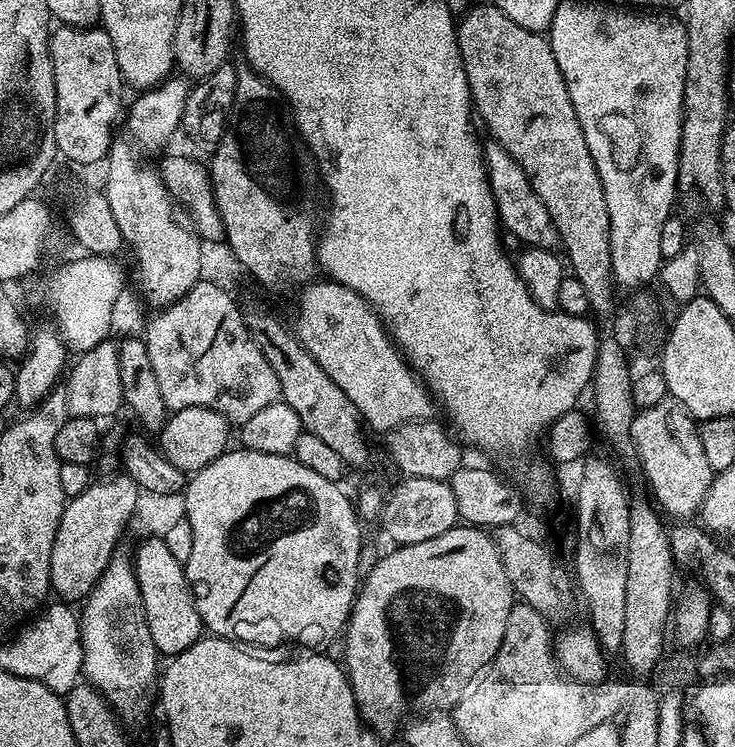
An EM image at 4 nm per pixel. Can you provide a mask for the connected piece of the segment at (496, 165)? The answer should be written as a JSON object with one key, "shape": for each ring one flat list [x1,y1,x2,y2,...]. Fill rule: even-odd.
{"shape":[[495,142,483,145,484,164,488,167,488,185,492,191,492,197,496,203,496,215,503,231,508,232,516,240,521,240,522,245,528,248,543,248,556,250,561,247,560,235,546,210,542,206,542,198,534,194,530,186,530,178,526,178,526,172,502,146],[508,231,508,232,507,232]]}

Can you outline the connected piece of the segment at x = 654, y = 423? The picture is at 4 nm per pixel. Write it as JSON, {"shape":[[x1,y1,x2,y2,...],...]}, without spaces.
{"shape":[[669,398,658,402,658,406,637,411,632,423,632,437,636,443,638,468,644,471,656,495,655,503,665,513,668,511,670,515,676,516,672,518,677,521,684,522,695,517,714,479,710,461,702,450,697,421,677,400]]}

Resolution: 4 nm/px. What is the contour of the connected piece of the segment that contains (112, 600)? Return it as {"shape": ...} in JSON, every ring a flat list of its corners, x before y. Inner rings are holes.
{"shape":[[124,550,117,551,82,607,78,615,84,651,83,679,102,693,125,725,142,723,152,708,152,700,154,704,157,699,162,664,154,638,150,638,150,626,146,626,142,590,131,555,127,556]]}

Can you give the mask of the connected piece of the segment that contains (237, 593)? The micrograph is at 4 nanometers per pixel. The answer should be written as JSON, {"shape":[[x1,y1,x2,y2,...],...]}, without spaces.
{"shape":[[240,446,237,447,237,452,235,450,229,450,223,452,217,460,210,462,210,466,206,466,202,470,191,473,190,479,187,481,186,487,182,493,182,499,184,499,184,512,183,515,190,522,190,530,194,530,194,546,192,547,190,558,186,563,184,563,184,573,188,579,189,586,192,587,192,597,194,602,198,606,198,614,200,615,200,621,205,626,205,629,213,637,223,638,225,640,230,640,233,642,239,642,244,646,255,646,257,649,260,648,276,648,279,644,305,644,305,649,308,650,320,650,323,644,328,644,332,639,339,637,341,633,347,629,348,626,348,617,352,615,352,603,356,601,356,594,358,591,358,585,362,580,362,568,360,572,360,527,362,527,362,521,354,507,353,501,348,500,346,493,340,489,341,485,334,480,327,480,322,478,319,474,314,474,314,470,309,470,307,466,302,466,302,462,298,462,292,456,279,456,278,454,262,454,261,452,255,452,249,448]]}

